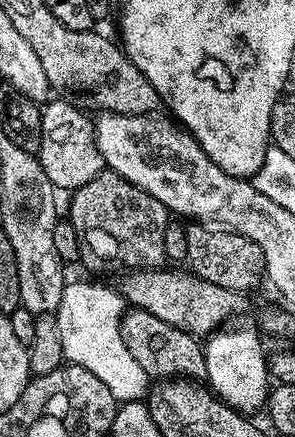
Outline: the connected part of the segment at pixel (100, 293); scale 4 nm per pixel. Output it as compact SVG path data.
M85 280L68 281L64 286L63 297L55 317L63 345L64 359L70 365L81 366L94 373L111 390L111 394L118 402L124 404L144 399L150 391L151 380L123 343L121 318L127 309L127 300L120 291L113 290Z

